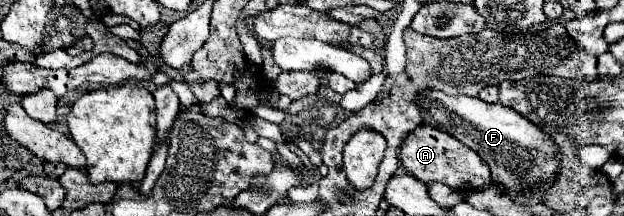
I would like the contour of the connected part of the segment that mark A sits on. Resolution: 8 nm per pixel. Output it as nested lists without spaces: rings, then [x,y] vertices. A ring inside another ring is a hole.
[[[418,125],[414,131],[406,135],[400,147],[400,161],[410,175],[414,175],[418,181],[426,185],[444,183],[456,191],[472,191],[492,183],[490,169],[476,151],[468,149],[464,143],[456,141],[452,135],[428,125]]]

